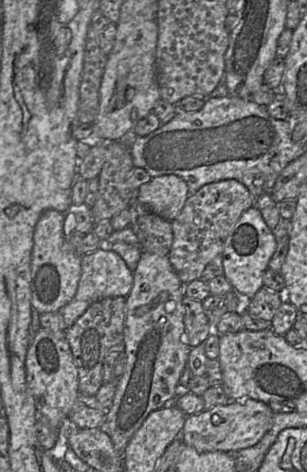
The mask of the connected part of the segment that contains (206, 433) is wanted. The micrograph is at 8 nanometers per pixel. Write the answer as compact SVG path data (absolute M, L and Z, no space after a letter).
M251 398L230 401L211 410L187 416L181 431L181 442L198 452L222 451L235 453L256 445L273 426L274 412L264 402Z

